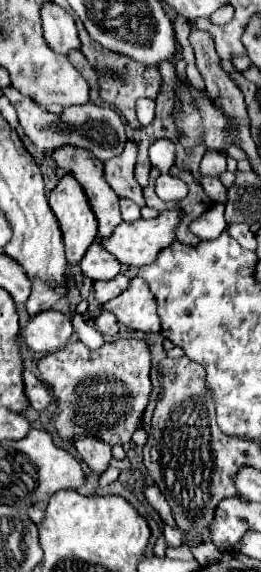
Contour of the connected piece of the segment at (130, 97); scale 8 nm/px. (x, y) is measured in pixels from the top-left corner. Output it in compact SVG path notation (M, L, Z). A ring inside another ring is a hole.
M79 18L75 20L77 22L77 32L79 32L79 40L81 40L81 52L85 54L87 62L95 68L97 72L97 78L99 78L99 96L101 100L105 100L107 104L115 106L117 112L121 112L121 116L125 116L125 120L133 126L133 128L139 128L139 122L137 122L137 116L135 116L135 102L139 98L157 98L159 94L159 88L161 88L161 74L157 68L143 68L143 64L135 64L131 62L129 58L125 56L119 56L119 54L113 54L113 52L107 52L105 48L99 48L99 44L95 44L89 36L87 36L87 30L83 28L83 24L79 24Z

